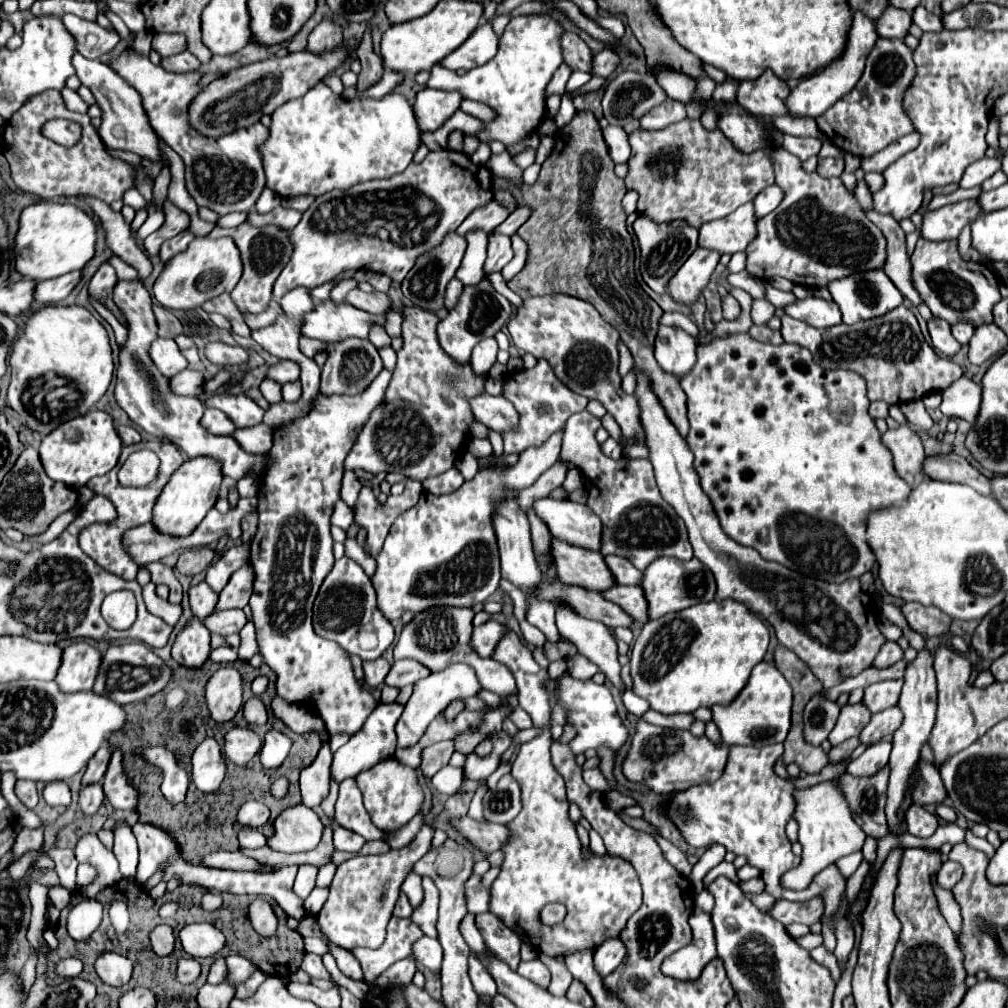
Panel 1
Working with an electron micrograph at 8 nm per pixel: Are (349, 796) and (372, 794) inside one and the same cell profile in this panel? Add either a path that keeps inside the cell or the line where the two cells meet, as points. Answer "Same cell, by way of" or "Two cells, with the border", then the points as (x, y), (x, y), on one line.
Two cells, with the border (360, 782), (358, 787), (363, 795), (363, 804), (373, 824), (385, 833)

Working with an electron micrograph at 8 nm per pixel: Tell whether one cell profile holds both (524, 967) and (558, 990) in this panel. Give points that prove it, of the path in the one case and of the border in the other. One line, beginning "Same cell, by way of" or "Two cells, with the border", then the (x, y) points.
Two cells, with the border (537, 956), (547, 965), (547, 968), (549, 968), (550, 970), (551, 983), (549, 984), (548, 989)

